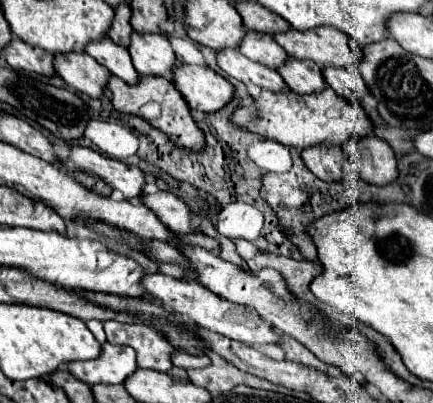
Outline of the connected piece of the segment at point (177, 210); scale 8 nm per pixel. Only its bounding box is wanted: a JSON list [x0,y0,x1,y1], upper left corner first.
[135,191,193,233]

